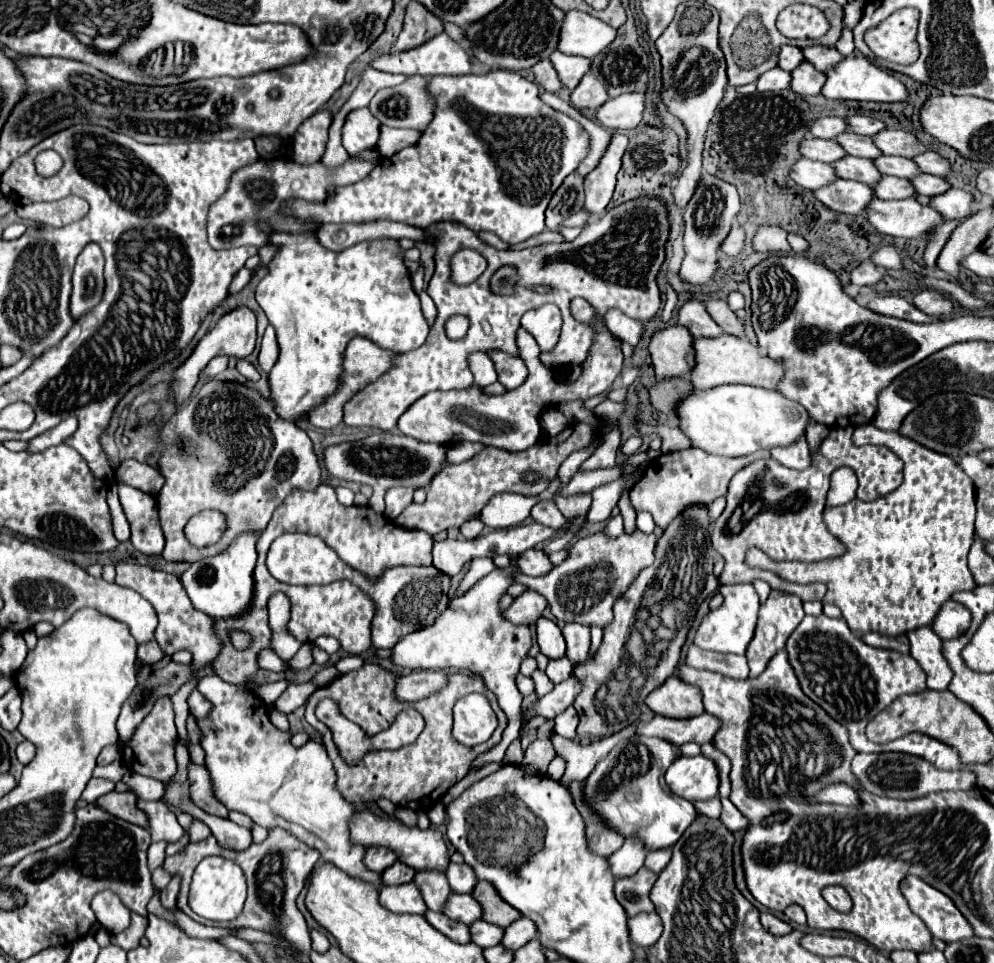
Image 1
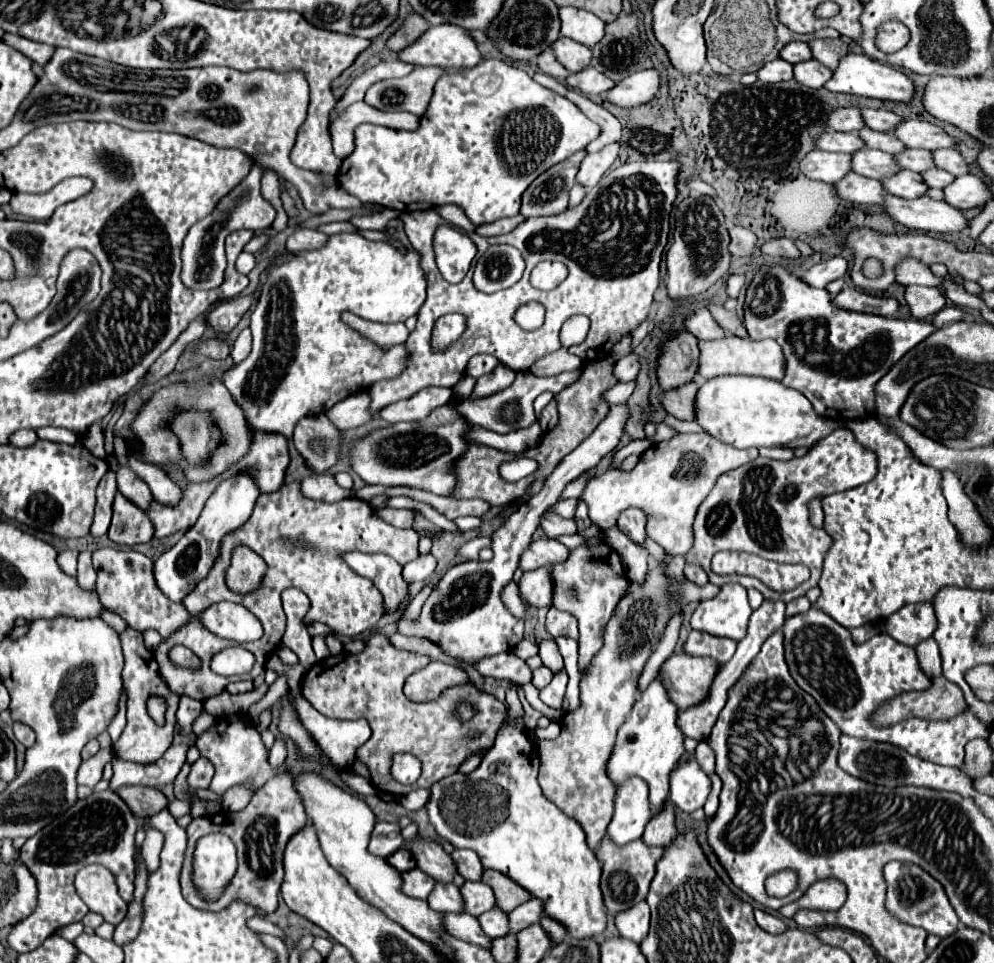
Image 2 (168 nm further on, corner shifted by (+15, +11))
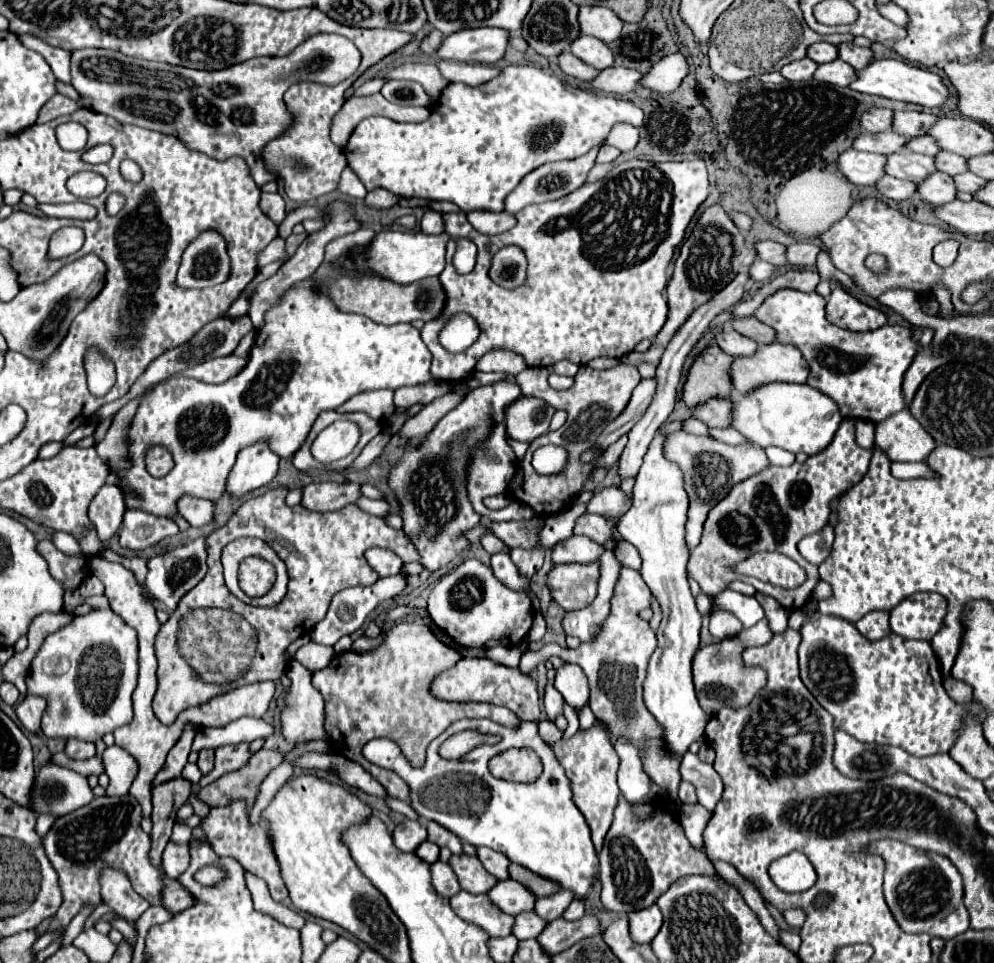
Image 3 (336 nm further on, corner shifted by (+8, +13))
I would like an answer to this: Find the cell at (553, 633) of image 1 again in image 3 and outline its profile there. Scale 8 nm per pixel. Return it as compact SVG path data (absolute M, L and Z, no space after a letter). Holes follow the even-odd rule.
M572 663L564 665L556 673L556 683L554 687L560 691L564 701L580 713L584 707L590 703L590 687L586 675L580 671L580 667L574 667Z

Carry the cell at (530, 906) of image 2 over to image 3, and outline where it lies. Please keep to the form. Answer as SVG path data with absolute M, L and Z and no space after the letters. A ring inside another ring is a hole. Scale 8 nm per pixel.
M560 889L556 895L550 897L542 897L540 901L536 901L536 913L542 919L554 921L558 917L562 917L562 913L566 911L566 907L572 903L574 893L570 889Z

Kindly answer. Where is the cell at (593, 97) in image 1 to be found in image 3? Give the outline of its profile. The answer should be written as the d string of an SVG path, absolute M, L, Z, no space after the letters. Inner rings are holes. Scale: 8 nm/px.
M608 67L592 81L592 87L604 93L610 93L610 95L626 95L638 87L640 77L644 75L636 69Z

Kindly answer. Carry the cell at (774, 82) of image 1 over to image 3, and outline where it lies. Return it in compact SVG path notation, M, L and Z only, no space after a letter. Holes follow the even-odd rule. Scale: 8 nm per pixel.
M800 59L800 61L794 61L790 65L784 65L782 67L782 75L788 79L788 81L810 81L814 77L814 71L818 69L818 63L812 61L812 59Z

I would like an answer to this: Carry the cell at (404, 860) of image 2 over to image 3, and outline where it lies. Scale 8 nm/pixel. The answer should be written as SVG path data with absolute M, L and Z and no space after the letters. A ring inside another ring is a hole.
M424 841L418 849L416 849L416 855L420 855L422 861L426 863L436 863L438 861L438 855L440 855L440 847L432 841Z

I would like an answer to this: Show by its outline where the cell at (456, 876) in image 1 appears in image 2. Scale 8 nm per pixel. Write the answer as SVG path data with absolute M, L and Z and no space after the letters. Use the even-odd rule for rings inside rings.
M455 849L451 853L451 859L453 859L455 867L457 867L457 873L465 881L479 881L481 879L483 867L481 867L479 857L473 851L469 851L469 849Z

